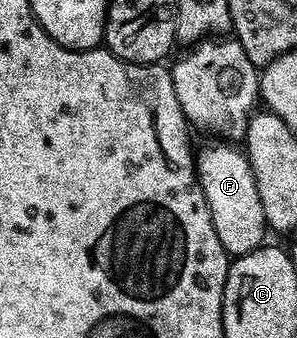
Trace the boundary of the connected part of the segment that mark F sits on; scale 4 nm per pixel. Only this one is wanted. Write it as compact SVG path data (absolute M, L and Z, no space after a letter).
M222 139L213 143L215 145L197 150L198 185L204 191L208 211L212 211L212 227L216 227L220 243L231 258L243 257L267 240L268 226L264 219L264 207L260 207L260 191L256 191L256 179L245 152L237 144Z

